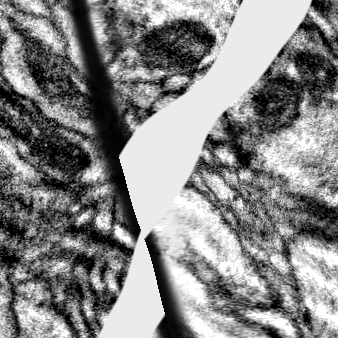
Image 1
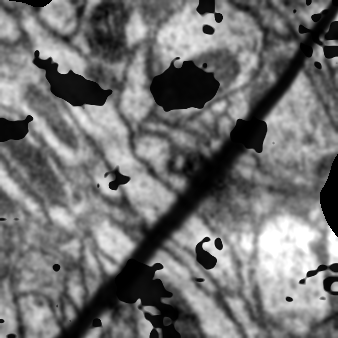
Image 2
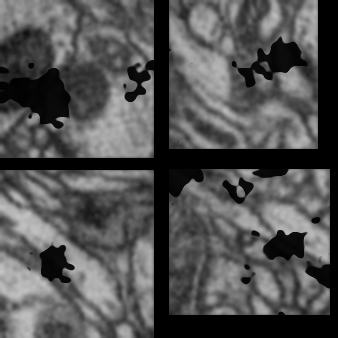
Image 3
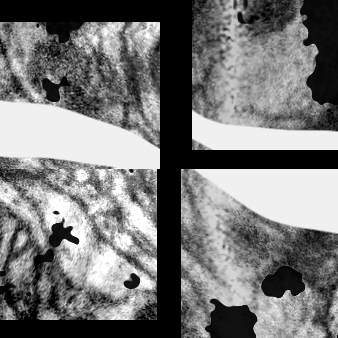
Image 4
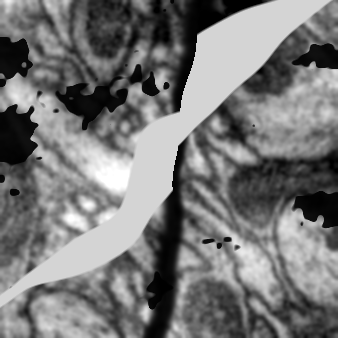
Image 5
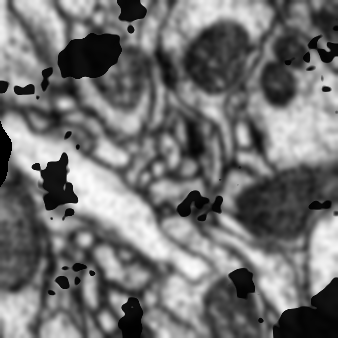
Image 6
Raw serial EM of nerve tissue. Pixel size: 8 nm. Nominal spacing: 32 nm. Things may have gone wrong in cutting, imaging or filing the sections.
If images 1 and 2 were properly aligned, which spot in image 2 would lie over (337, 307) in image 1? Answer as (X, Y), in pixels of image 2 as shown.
(286, 289)

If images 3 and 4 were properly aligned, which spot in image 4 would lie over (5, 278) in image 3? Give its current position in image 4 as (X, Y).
(110, 278)

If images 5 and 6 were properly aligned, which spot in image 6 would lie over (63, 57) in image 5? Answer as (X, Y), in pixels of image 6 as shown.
(75, 111)

